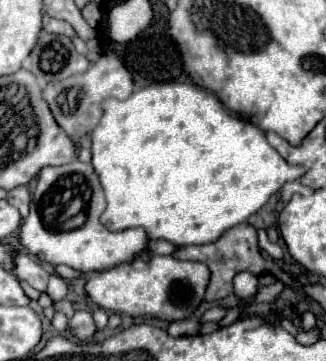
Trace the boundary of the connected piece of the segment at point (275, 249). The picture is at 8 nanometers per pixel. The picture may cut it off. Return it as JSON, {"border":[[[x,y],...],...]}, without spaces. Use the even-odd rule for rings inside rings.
{"border":[[[258,230],[258,240],[260,240],[260,246],[262,246],[270,256],[274,256],[274,258],[282,258],[282,250],[280,250],[280,246],[268,240],[266,230]]]}

